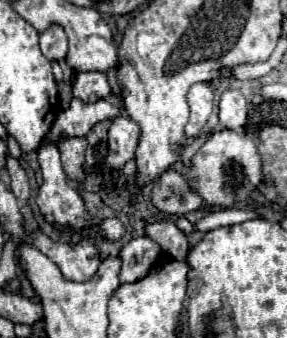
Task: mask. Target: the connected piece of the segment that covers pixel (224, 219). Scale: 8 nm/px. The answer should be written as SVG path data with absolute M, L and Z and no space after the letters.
M247 208L224 209L212 212L194 224L195 232L207 232L222 226L240 224L246 220L257 218L258 214Z

